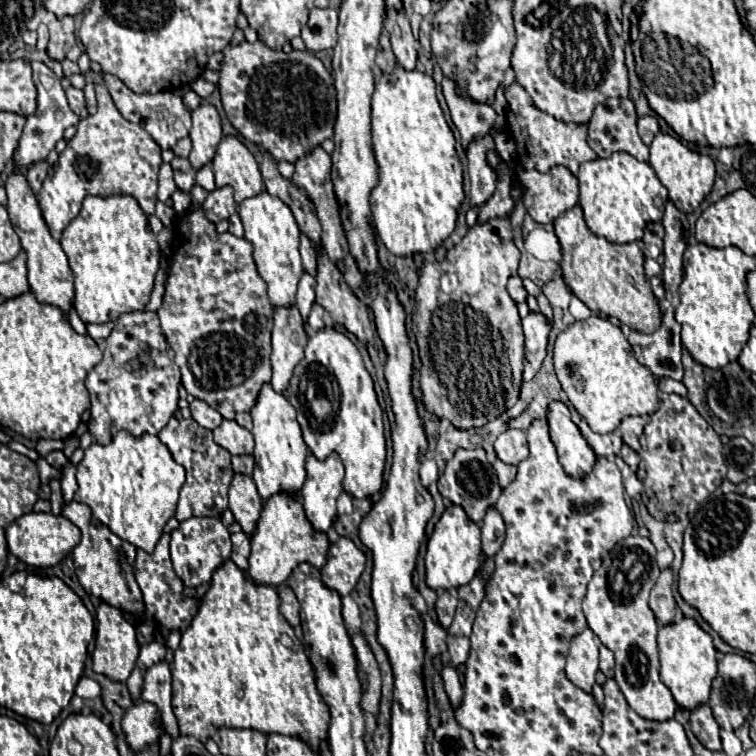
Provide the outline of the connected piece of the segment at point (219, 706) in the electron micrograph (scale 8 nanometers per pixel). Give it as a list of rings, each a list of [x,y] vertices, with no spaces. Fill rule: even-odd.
[[[232,560],[224,562],[212,576],[212,586],[210,590],[204,594],[202,598],[202,606],[198,610],[198,614],[194,616],[190,628],[186,632],[182,632],[182,640],[180,640],[180,646],[178,650],[174,652],[174,664],[172,664],[172,708],[174,708],[174,714],[178,718],[178,726],[180,726],[180,734],[182,736],[194,736],[202,742],[206,742],[208,738],[214,736],[214,732],[218,728],[252,728],[252,730],[260,730],[264,734],[270,734],[270,732],[282,732],[282,736],[302,736],[302,740],[306,740],[306,744],[310,744],[310,748],[314,748],[314,752],[320,752],[320,744],[328,738],[328,726],[330,726],[330,710],[326,708],[326,702],[322,700],[318,688],[316,688],[316,672],[314,672],[314,666],[310,664],[310,658],[304,650],[304,646],[298,642],[292,626],[288,624],[288,620],[278,612],[278,604],[280,604],[280,598],[278,598],[278,592],[276,588],[270,588],[270,586],[258,586],[254,584],[252,580],[248,580],[246,572],[242,572]],[[282,636],[288,636],[292,638],[294,646],[292,648],[286,648],[280,638]]]

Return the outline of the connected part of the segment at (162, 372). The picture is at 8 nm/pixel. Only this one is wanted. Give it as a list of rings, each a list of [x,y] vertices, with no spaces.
[[[130,312],[130,314],[122,314],[118,318],[112,334],[106,338],[102,362],[86,378],[86,388],[88,388],[90,400],[92,400],[88,432],[92,434],[96,444],[102,444],[102,446],[110,444],[110,438],[120,430],[130,432],[134,438],[140,438],[144,434],[156,436],[168,424],[168,420],[178,410],[180,370],[172,360],[166,364],[160,364],[160,362],[156,362],[156,358],[172,358],[170,350],[172,348],[160,330],[156,312]]]

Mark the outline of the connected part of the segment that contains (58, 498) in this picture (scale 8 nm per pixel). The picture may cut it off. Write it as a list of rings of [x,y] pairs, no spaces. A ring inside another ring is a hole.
[[[51,480],[49,483],[49,486],[51,488],[51,497],[50,497],[50,503],[52,508],[52,513],[55,515],[60,514],[63,507],[63,498],[61,493],[61,485],[59,480]]]

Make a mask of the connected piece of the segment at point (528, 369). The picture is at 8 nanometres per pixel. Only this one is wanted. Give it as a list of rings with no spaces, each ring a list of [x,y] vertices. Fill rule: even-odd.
[[[530,312],[526,318],[522,318],[522,326],[526,336],[526,360],[528,360],[528,364],[524,364],[524,380],[532,380],[546,356],[546,342],[552,322],[542,312]]]

